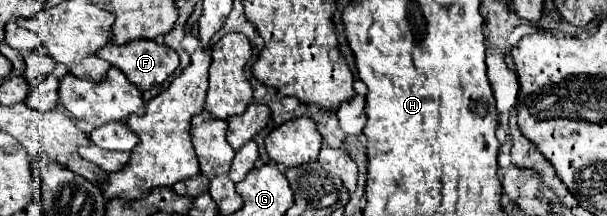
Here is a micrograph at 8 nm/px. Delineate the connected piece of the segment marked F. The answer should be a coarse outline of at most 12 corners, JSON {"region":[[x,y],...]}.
{"region":[[154,40],[110,42],[98,56],[141,91],[178,68],[178,54]]}

